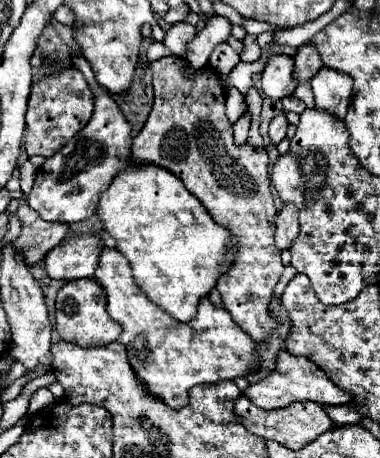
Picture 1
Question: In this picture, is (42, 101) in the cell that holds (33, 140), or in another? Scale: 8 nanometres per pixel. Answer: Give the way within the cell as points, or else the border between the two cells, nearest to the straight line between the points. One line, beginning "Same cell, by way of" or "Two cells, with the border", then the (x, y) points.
Same cell, by way of (43, 122)

